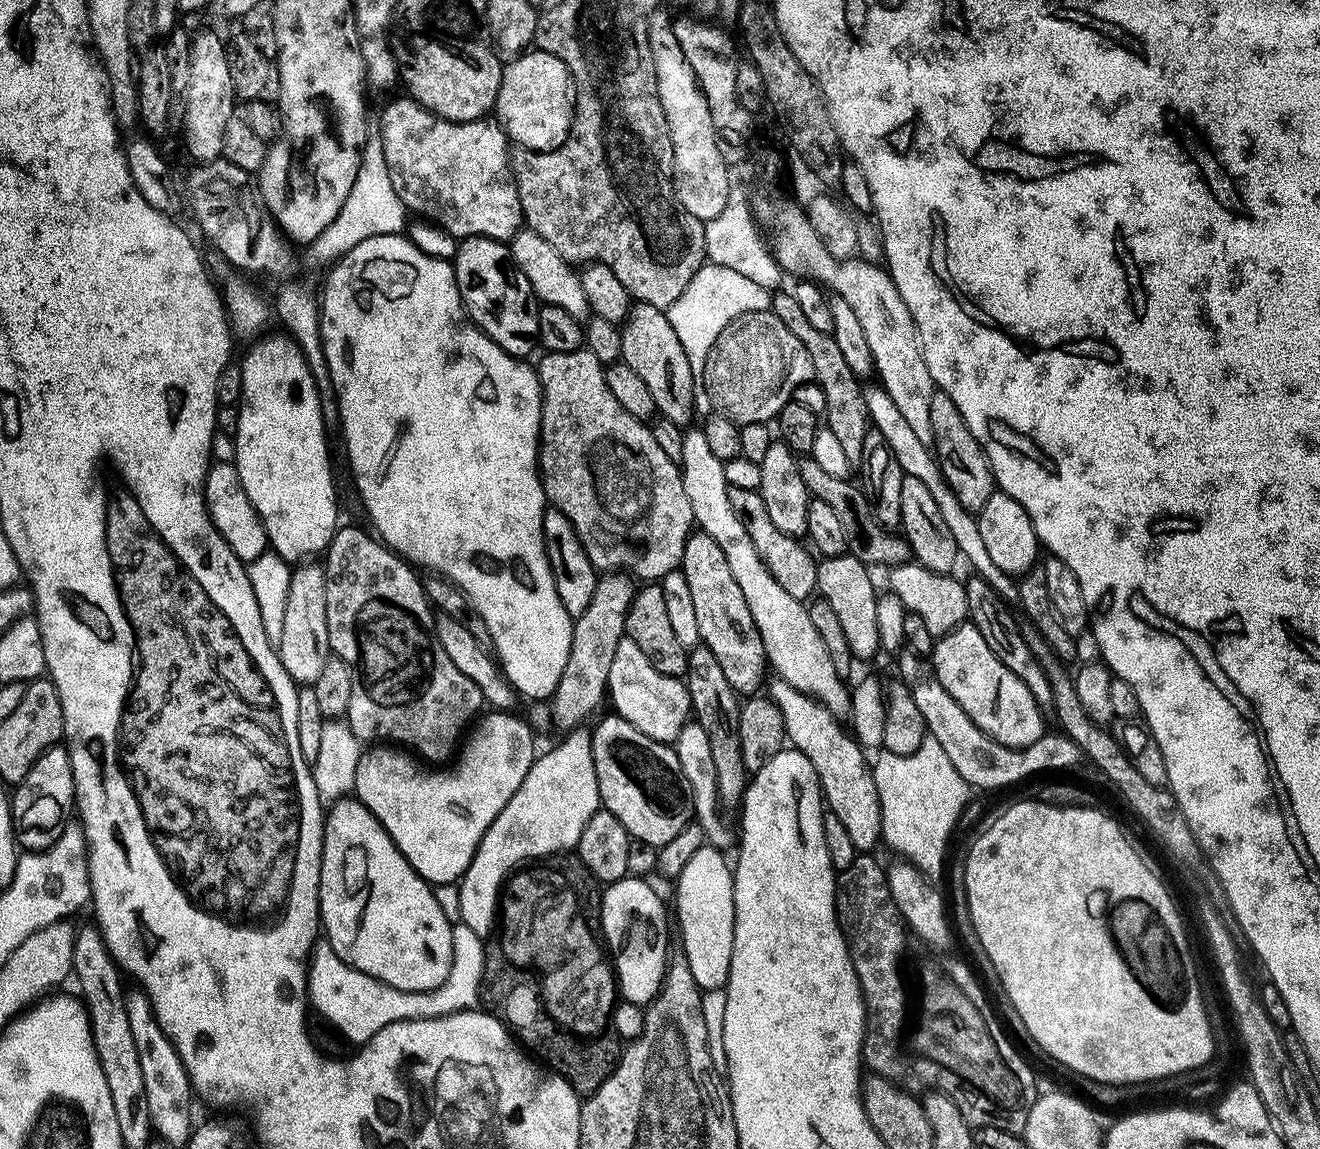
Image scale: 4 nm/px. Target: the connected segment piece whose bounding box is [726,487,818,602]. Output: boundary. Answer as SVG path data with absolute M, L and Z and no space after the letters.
M729 487L727 493L727 504L734 508L738 518L745 524L754 548L779 586L782 586L782 589L793 598L803 602L811 601L818 592L816 586L818 582L817 557L807 547L804 549L797 537L782 534L782 530L778 530L778 526L774 526L774 522L770 522L770 514L766 514L766 502L760 497L759 491Z

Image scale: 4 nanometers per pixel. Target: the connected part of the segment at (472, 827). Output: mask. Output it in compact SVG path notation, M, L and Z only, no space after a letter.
M496 712L493 716L487 716L488 715L485 715L483 719L475 725L475 728L477 727L476 733L474 733L474 728L471 735L467 737L466 743L463 745L462 751L459 753L458 759L455 761L455 764L457 764L456 769L454 769L453 772L440 772L444 770L424 772L423 766L425 767L425 765L421 763L419 759L413 758L407 751L397 750L392 746L373 747L376 748L373 752L372 749L365 751L363 758L360 759L355 795L358 797L360 803L367 806L368 809L374 814L374 818L378 818L378 822L382 822L382 826L388 831L390 838L398 846L398 850L402 850L402 854L406 859L408 859L410 866L414 866L414 870L417 874L433 886L452 883L452 885L455 885L457 882L464 879L464 876L468 873L468 867L470 867L474 862L476 851L480 848L482 838L488 832L488 827L490 827L491 824L498 818L498 814L502 814L502 810L506 810L506 802L510 802L510 798L514 798L514 794L518 794L518 786L522 786L522 782L526 782L526 774L530 774L530 770L538 758L538 751L536 752L536 740L534 738L536 736L534 735L532 725L527 719L522 718L522 720L519 720L518 717L511 716L508 712Z

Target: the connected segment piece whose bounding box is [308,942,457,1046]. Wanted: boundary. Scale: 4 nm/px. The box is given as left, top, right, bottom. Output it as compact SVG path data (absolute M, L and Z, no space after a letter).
M320 942L317 943L310 957L308 999L311 1007L315 1011L317 1008L350 1043L356 1044L355 1046L363 1046L370 1043L378 1034L382 1034L382 1030L386 1030L398 1022L435 1020L437 1016L447 1016L457 1011L456 976L452 972L448 981L433 992L403 992L402 990L394 990L394 986L386 986L382 982L378 982L378 978L370 978L370 974L362 974L358 970L354 970L349 964L342 962L342 958L338 958L338 954L334 954L334 950L327 942Z

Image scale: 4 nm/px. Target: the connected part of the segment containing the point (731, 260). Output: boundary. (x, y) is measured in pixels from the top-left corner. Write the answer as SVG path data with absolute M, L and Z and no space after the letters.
M739 186L733 187L725 197L724 208L720 214L705 223L706 250L711 265L728 268L746 278L767 280L774 269L774 258L758 232L760 231L755 218L755 211L748 192Z

